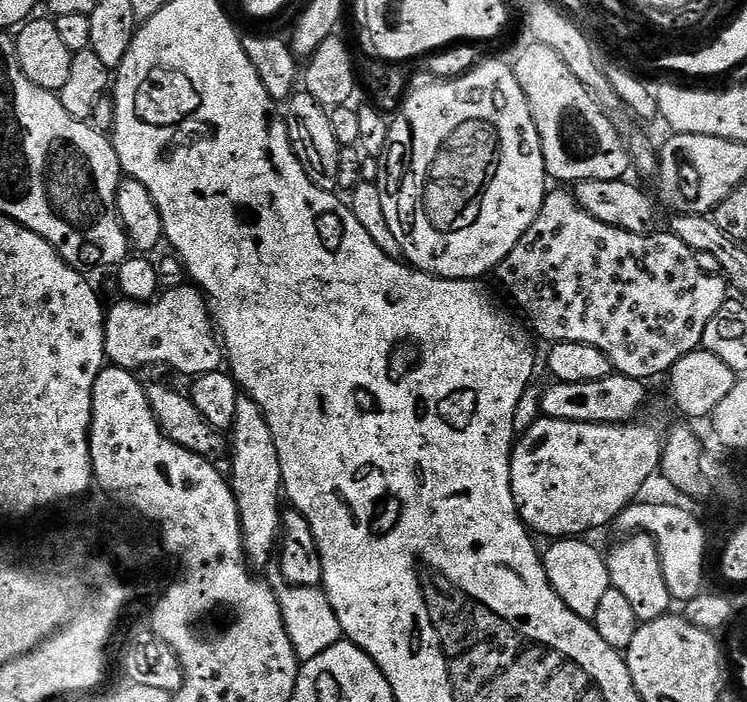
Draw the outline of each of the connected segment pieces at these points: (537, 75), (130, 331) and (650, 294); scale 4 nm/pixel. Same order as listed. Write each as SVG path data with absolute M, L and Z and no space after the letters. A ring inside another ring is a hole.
M529 43L529 48L514 60L514 71L518 78L518 86L522 86L522 94L526 94L526 102L530 106L530 114L534 118L534 126L542 142L542 154L546 162L546 170L553 181L572 180L619 180L630 172L629 149L618 129L612 125L607 116L604 104L595 98L582 82L575 77L566 62L554 50L546 45Z
M191 283L183 284L180 288L169 288L151 300L120 298L113 308L107 309L104 317L104 354L118 368L136 370L139 364L165 364L187 378L219 372L226 360L212 311L208 309L208 298Z
M552 190L544 197L538 218L534 218L530 230L526 230L526 234L522 234L518 246L514 246L514 250L510 250L510 254L506 254L506 258L501 262L498 269L499 276L501 282L504 283L505 290L512 295L513 302L528 315L527 323L537 337L540 335L542 339L548 340L547 342L552 344L574 342L575 344L594 346L598 350L602 350L602 354L606 354L606 358L610 358L613 369L619 375L645 382L651 382L655 376L660 376L663 372L664 375L671 373L674 365L683 356L697 351L703 345L706 326L709 325L710 318L714 318L714 314L718 314L718 310L722 310L722 306L730 298L730 285L727 279L723 275L706 274L706 270L702 270L698 266L696 253L690 246L686 246L682 239L672 235L671 231L660 230L655 235L639 236L636 233L627 232L625 229L607 225L598 218L592 217L586 209L581 208L573 193L568 190L567 192Z

